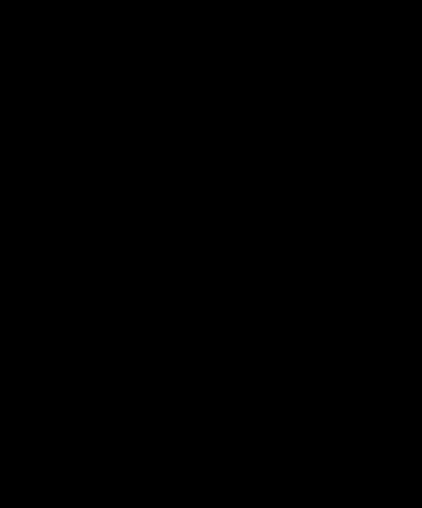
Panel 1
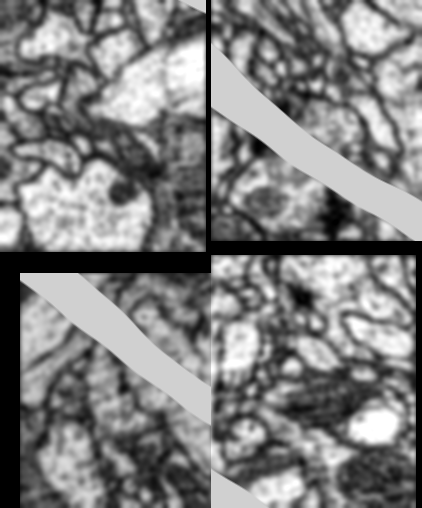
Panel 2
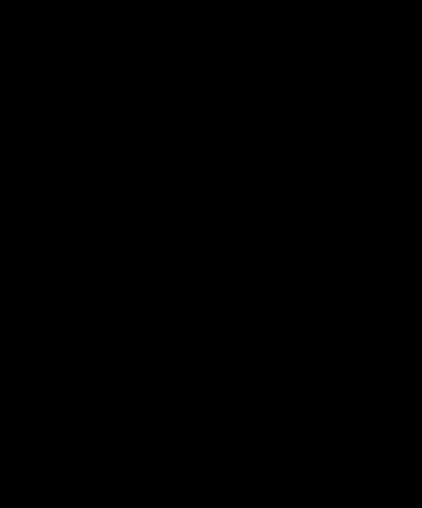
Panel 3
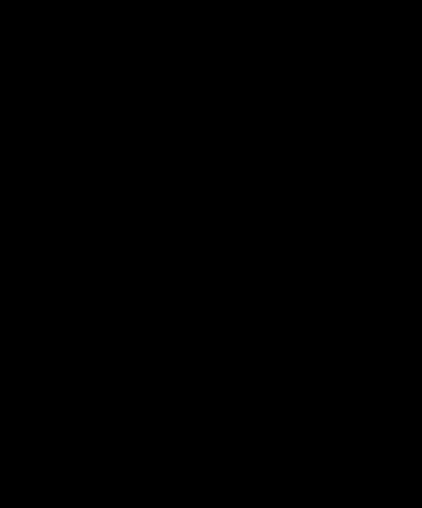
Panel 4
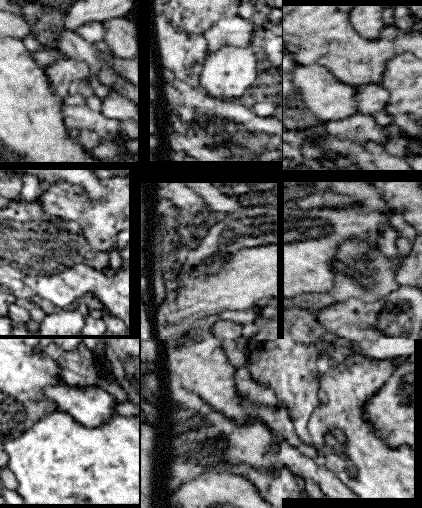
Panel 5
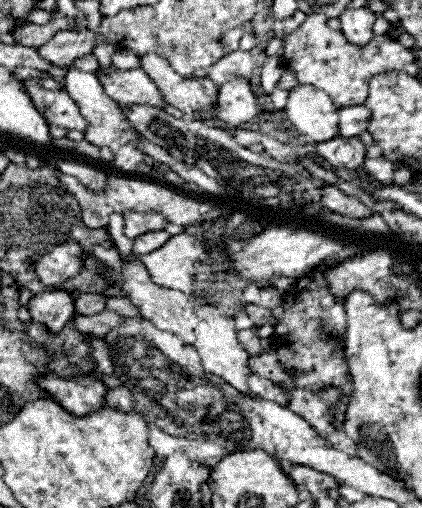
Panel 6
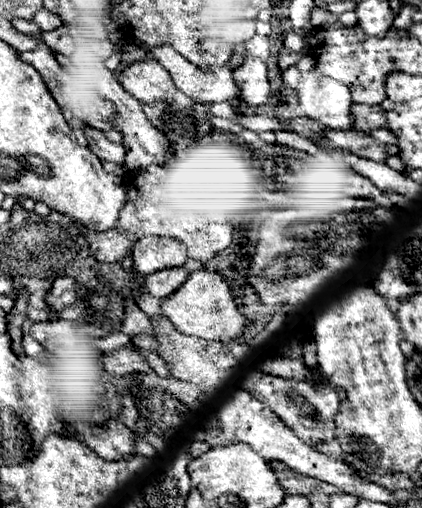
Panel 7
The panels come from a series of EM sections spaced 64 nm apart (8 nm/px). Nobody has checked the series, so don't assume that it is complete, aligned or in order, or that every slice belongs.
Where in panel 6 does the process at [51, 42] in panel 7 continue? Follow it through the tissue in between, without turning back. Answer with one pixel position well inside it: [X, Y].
[65, 46]

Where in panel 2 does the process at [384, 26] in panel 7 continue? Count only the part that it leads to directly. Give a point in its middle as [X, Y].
[388, 268]

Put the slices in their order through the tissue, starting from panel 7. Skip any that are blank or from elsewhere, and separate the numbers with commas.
7, 6, 5, 2

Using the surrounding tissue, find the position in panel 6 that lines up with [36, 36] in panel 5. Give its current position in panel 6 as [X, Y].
[19, 63]

